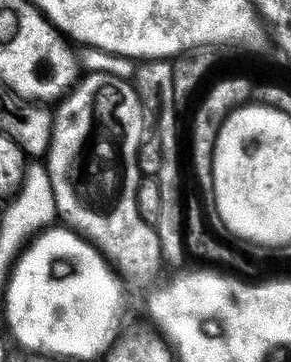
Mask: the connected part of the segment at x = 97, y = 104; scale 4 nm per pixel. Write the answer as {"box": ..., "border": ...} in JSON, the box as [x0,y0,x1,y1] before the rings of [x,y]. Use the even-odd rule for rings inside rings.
{"box":[46,71,164,282],"border":[[[103,71],[96,72],[93,77],[85,76],[59,102],[60,110],[57,108],[54,113],[52,142],[46,164],[50,171],[50,183],[54,183],[56,211],[67,228],[80,234],[85,241],[92,242],[108,258],[125,282],[148,281],[159,271],[164,256],[156,227],[148,226],[138,209],[142,182],[140,144],[144,141],[146,106],[132,81],[123,81]]]}

